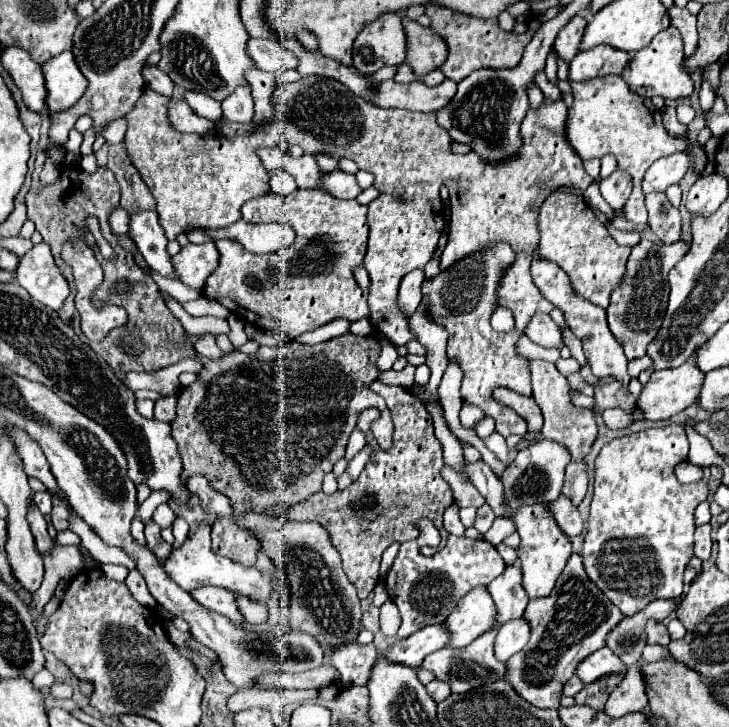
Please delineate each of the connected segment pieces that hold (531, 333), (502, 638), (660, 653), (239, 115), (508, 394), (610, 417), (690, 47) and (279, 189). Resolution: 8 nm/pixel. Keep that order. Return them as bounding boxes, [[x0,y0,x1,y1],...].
[[525,314,561,348],[495,620,529,662],[643,644,671,662],[221,84,253,122],[495,388,543,432],[603,409,643,430],[669,6,697,56],[269,170,297,196]]

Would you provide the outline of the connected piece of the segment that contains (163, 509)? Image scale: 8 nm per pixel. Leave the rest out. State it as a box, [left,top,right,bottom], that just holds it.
[153,504,177,528]

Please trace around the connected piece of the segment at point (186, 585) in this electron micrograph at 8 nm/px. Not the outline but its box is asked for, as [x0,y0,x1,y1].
[165,524,271,602]

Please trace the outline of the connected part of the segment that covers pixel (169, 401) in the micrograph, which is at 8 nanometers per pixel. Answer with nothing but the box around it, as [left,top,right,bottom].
[155,391,181,424]

